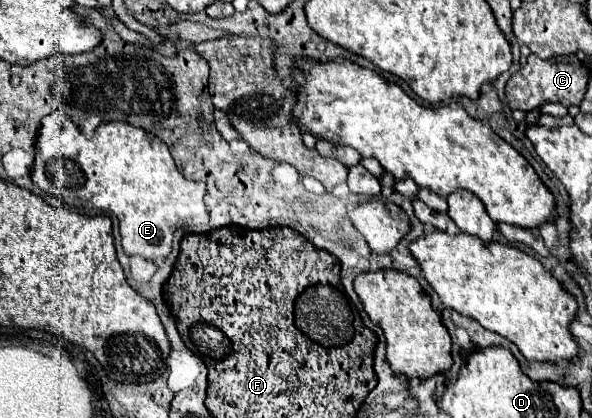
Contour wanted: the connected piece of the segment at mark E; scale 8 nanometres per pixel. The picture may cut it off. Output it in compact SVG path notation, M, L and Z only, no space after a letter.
M58 111L44 117L38 139L36 139L36 161L34 161L34 169L32 169L32 181L40 191L56 195L66 205L74 205L78 199L92 201L94 205L104 205L104 213L112 213L110 218L117 258L127 279L131 277L128 255L130 257L138 255L148 261L164 259L172 251L170 243L172 243L172 235L178 227L194 225L196 221L208 223L208 209L204 205L206 185L202 181L188 181L176 169L168 147L156 135L152 135L144 129L132 127L124 121L102 123L96 127L94 137L88 139L80 133L80 129L74 125L74 121L70 117L58 113Z

